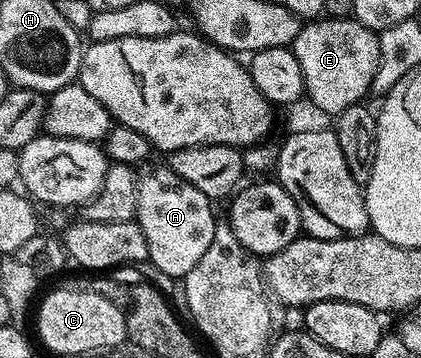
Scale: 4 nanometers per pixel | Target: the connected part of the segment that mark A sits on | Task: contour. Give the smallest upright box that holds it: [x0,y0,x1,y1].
[134,166,218,278]

